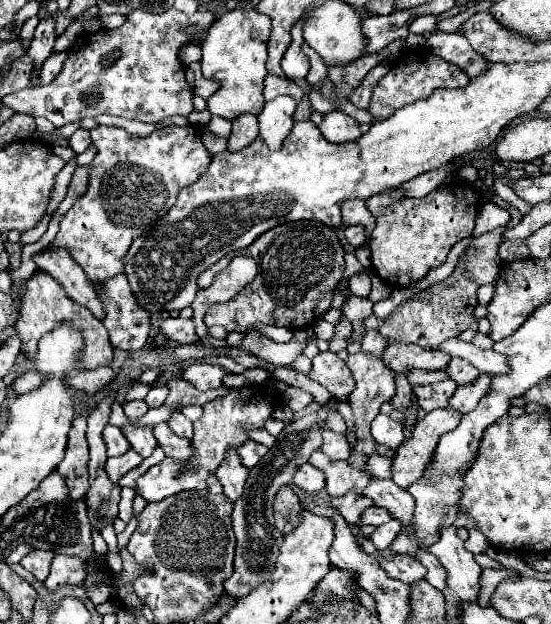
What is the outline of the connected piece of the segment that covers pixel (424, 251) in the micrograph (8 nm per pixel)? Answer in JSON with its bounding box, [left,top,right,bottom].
[367,184,483,288]

